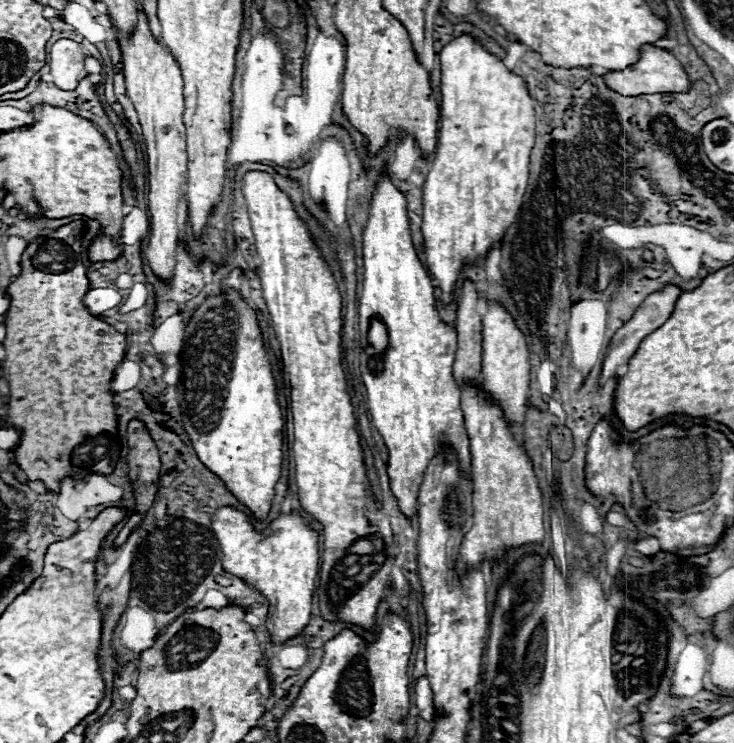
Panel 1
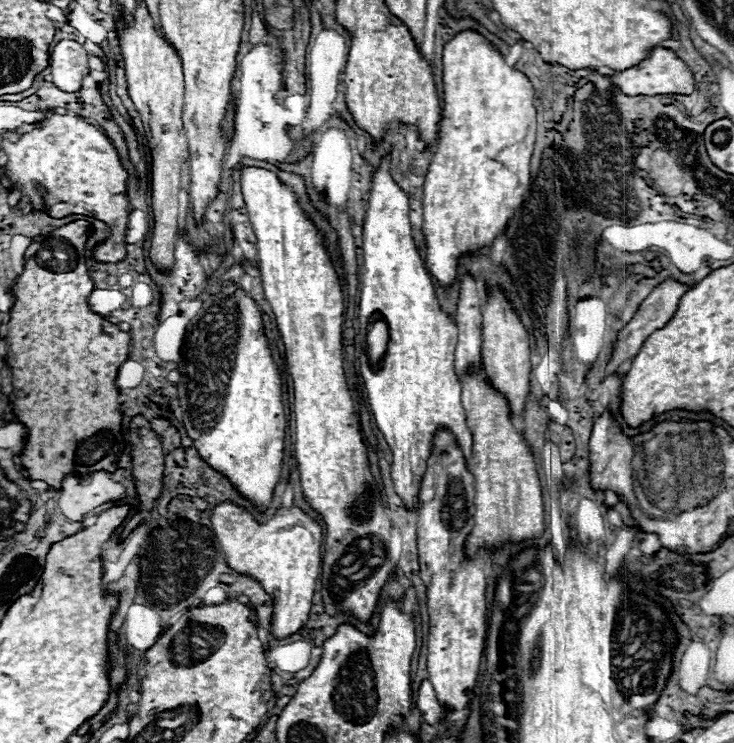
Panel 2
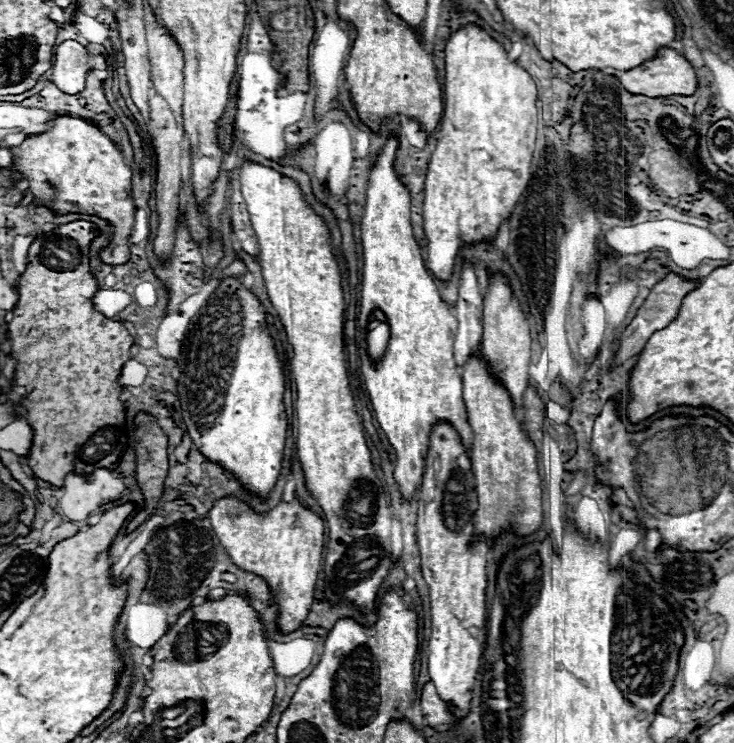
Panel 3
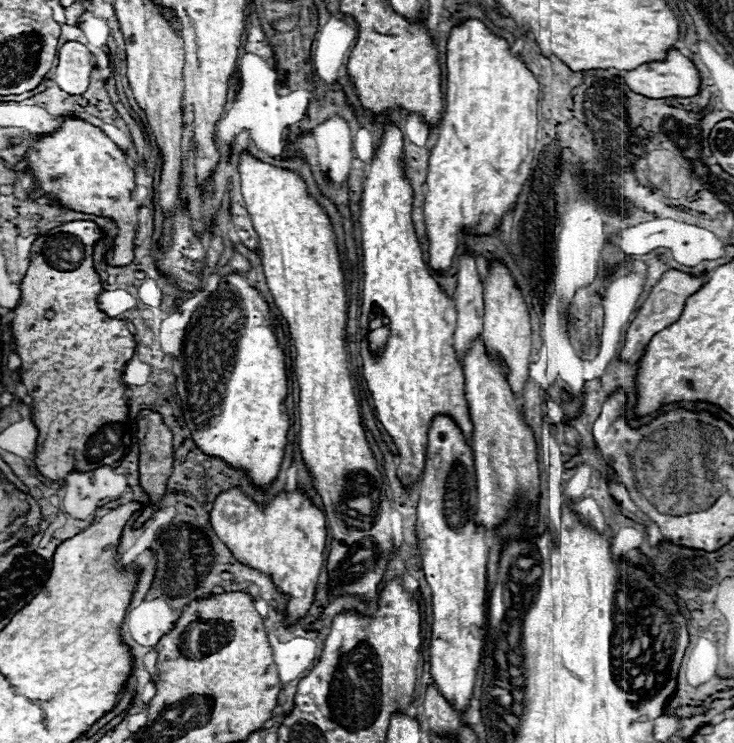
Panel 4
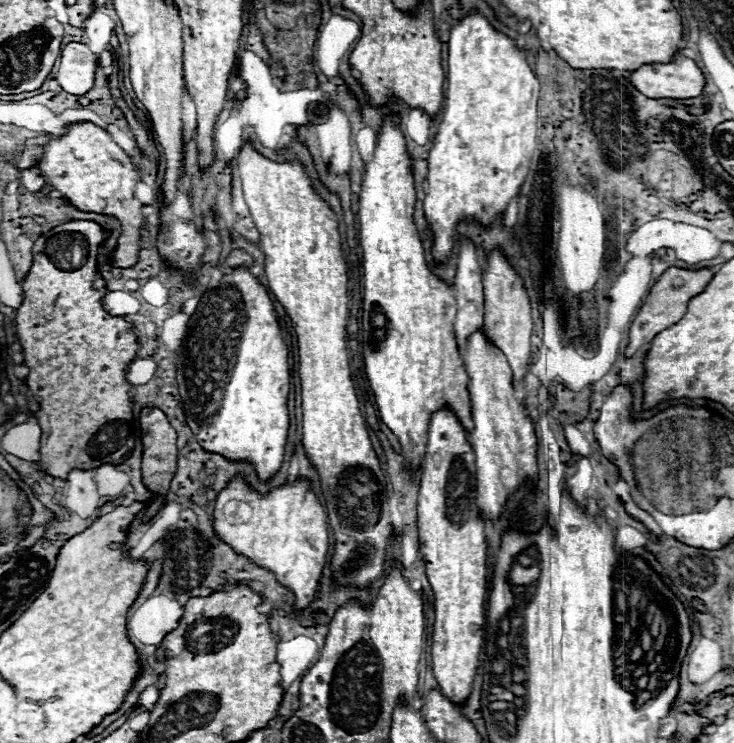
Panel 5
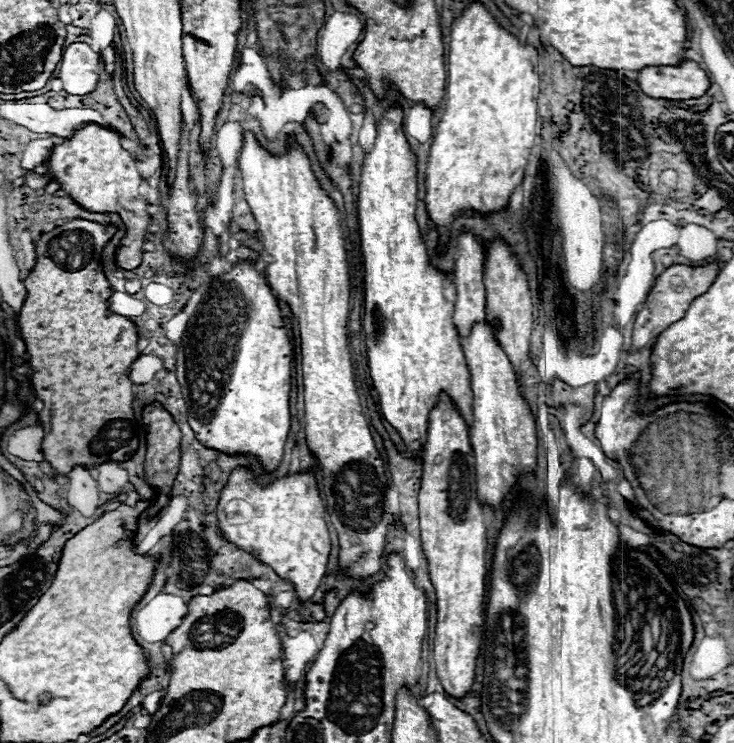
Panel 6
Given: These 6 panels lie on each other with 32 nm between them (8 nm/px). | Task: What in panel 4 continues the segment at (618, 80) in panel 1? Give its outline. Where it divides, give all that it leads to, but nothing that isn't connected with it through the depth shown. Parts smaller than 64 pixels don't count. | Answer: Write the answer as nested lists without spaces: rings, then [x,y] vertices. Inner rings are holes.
[[[670,50],[666,60],[646,62],[622,76],[624,84],[648,98],[694,96],[700,90],[700,76],[694,64],[678,50]]]

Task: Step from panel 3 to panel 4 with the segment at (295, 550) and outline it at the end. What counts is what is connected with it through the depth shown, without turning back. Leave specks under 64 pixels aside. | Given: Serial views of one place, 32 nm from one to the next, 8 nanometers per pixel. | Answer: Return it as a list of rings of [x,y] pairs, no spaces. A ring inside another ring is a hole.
[[[240,488],[228,490],[216,498],[210,522],[220,542],[240,564],[268,574],[272,584],[288,596],[284,610],[288,626],[304,618],[314,602],[326,550],[326,518],[324,512],[310,502],[310,496],[294,490],[290,498],[286,498],[286,492],[280,492],[270,504],[258,506]]]

